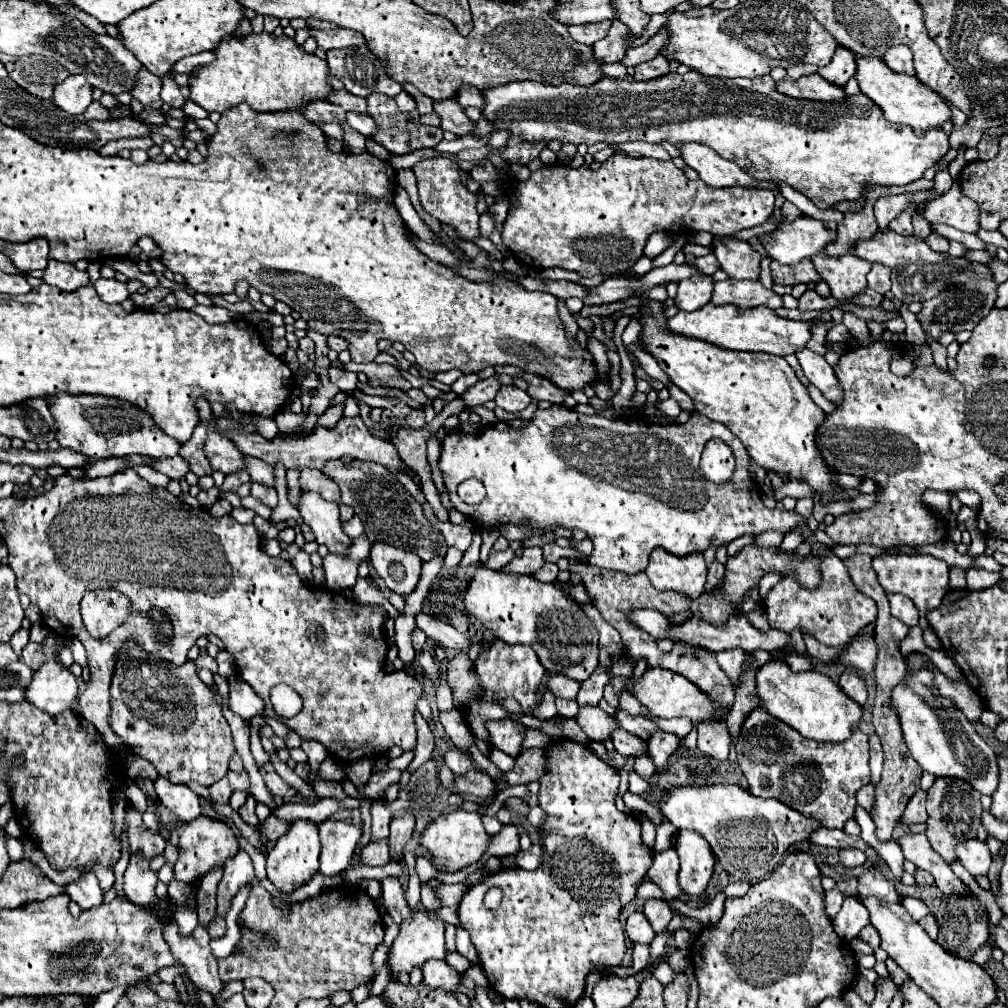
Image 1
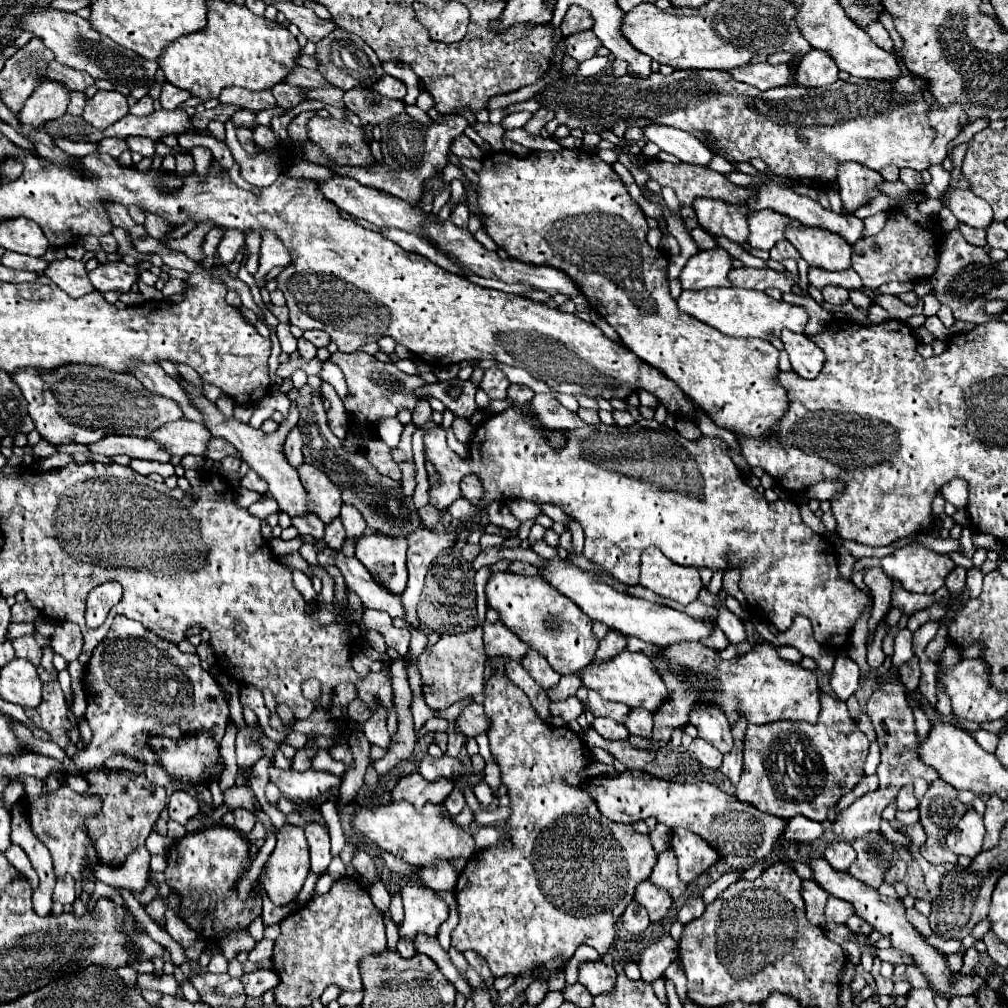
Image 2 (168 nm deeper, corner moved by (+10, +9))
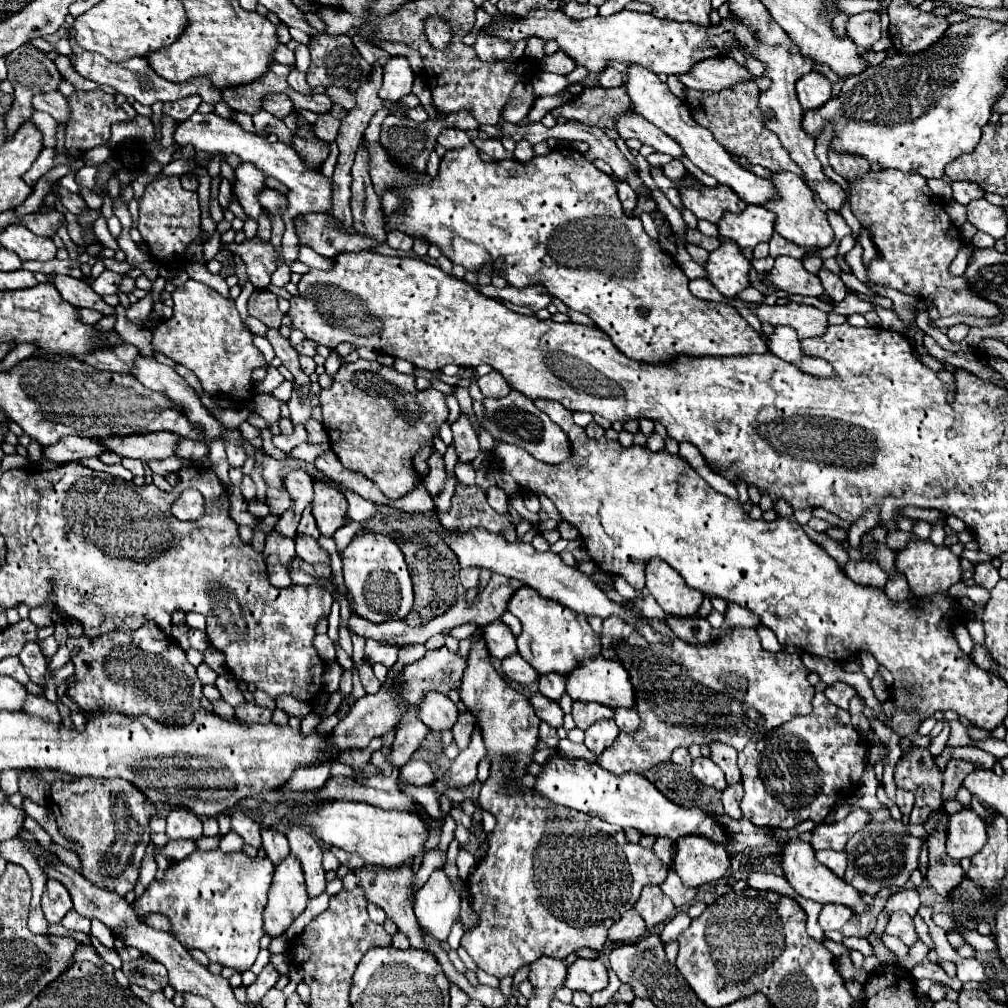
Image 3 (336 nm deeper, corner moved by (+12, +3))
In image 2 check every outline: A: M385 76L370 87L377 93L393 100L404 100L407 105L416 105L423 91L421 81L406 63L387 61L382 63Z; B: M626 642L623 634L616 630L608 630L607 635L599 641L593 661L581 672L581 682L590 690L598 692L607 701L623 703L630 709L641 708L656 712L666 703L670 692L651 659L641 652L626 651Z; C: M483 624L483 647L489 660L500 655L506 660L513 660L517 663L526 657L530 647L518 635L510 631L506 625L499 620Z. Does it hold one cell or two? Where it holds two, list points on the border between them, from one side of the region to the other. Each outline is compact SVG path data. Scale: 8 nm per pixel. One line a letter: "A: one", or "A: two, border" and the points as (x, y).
A: two, border (385, 74), (394, 76), (404, 85), (406, 92), (403, 99)
B: two, border (624, 650), (601, 664), (591, 664)
C: one

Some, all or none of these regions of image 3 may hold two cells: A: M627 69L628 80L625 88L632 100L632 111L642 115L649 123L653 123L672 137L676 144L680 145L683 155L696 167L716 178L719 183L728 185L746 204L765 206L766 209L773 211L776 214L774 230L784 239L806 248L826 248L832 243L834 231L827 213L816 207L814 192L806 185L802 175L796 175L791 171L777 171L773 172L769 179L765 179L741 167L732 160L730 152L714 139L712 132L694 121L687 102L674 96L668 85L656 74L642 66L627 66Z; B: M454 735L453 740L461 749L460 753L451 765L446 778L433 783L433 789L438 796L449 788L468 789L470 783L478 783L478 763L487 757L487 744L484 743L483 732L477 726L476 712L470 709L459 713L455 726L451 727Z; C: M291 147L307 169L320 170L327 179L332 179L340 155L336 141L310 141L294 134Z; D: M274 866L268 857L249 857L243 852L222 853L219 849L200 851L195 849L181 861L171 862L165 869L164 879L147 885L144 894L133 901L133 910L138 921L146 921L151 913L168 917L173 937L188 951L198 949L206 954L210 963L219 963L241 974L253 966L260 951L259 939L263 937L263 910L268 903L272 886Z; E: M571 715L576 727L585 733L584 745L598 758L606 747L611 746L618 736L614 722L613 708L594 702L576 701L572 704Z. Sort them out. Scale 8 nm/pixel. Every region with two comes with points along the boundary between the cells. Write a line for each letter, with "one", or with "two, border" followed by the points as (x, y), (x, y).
A: two, border (769, 179), (776, 195), (768, 200), (765, 205)
B: two, border (477, 726), (471, 732), (469, 742), (461, 750)
C: two, border (327, 142), (329, 154), (319, 169)
D: one
E: two, border (612, 720), (602, 718), (594, 721), (583, 731)

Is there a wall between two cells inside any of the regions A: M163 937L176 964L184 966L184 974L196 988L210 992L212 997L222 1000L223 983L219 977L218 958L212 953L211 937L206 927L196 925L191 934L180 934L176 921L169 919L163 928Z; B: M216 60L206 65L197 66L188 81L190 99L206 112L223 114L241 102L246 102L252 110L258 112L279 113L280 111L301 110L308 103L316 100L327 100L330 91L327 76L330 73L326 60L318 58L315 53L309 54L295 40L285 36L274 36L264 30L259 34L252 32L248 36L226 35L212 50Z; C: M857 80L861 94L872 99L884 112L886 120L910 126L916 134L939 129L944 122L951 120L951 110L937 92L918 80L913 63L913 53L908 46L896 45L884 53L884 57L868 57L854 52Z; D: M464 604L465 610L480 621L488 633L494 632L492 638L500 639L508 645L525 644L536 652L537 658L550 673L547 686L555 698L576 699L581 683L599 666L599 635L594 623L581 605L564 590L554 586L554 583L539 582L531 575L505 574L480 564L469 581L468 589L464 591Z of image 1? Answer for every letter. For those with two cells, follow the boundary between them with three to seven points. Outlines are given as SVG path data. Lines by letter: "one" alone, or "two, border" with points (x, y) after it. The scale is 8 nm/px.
A: one
B: one
C: two, border (883, 57), (882, 60), (895, 71), (915, 75)
D: two, border (550, 673), (566, 675), (580, 683)

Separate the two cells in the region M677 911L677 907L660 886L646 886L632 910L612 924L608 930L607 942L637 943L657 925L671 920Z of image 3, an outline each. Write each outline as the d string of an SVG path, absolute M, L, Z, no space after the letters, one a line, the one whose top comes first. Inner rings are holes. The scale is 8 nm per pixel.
M660 886L644 887L633 909L644 919L649 932L652 932L657 925L671 920L678 911Z
M632 908L632 910L626 912L618 922L612 924L612 927L608 930L607 942L608 944L616 941L625 944L637 943L637 941L643 939L648 932L646 922L644 922L644 919L642 919L638 911Z

